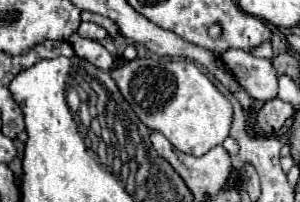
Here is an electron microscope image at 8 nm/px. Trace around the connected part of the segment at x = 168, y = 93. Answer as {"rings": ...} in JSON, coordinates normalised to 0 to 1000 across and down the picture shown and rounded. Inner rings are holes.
{"rings":[[[453,287],[400,337],[367,337],[367,366],[453,574],[500,644],[540,653],[600,752],[673,772],[760,683],[773,614],[773,515],[647,307]]]}

